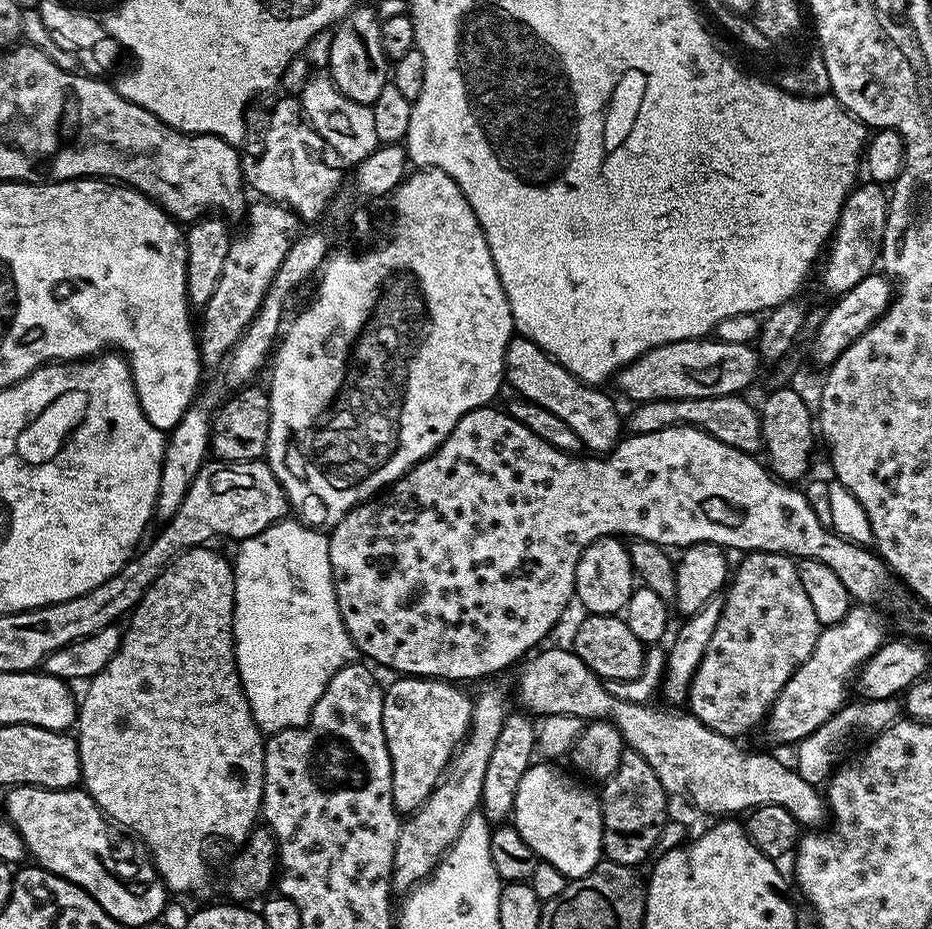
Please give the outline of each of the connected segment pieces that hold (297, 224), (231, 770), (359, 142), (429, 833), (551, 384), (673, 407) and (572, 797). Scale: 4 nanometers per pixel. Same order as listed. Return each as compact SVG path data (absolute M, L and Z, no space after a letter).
M263 198L256 201L253 208L251 205L247 209L248 225L244 233L233 235L230 254L226 254L226 262L222 262L222 278L218 278L210 302L206 302L199 313L200 320L198 316L200 363L205 369L219 369L232 353L238 338L242 338L250 326L254 314L258 314L258 306L262 306L262 298L266 298L266 290L270 290L270 282L274 282L282 258L286 258L302 228L300 217L289 207Z
M212 546L189 548L187 552L179 553L169 564L168 569L157 578L154 586L146 590L139 604L132 609L120 638L118 654L114 654L114 658L110 658L105 668L87 681L88 693L85 694L84 700L82 696L78 704L78 729L80 728L78 747L83 791L91 796L109 821L115 822L121 829L138 837L140 843L148 849L152 865L158 870L164 887L172 894L202 891L208 884L208 860L204 857L204 843L217 836L220 840L229 840L230 843L236 844L235 846L243 845L257 827L264 803L266 740L254 722L236 665L236 645L232 642L235 589L236 574L229 557L227 560L226 557L219 556Z
M327 74L313 75L298 99L307 123L321 141L323 139L349 166L362 163L380 144L378 130L374 126L374 114L366 104L350 102L346 94L336 89L336 83Z
M494 688L473 699L472 724L468 728L468 735L464 737L464 743L452 755L440 783L429 794L427 802L401 823L392 867L392 887L397 893L407 893L431 876L440 863L440 857L458 838L462 826L466 826L468 819L480 808L482 778L486 778L490 754L494 750L498 733L502 731L504 720L509 715L510 707L504 701L503 694Z
M519 334L513 335L506 346L504 359L504 378L507 387L512 387L517 397L534 402L538 406L546 406L550 414L558 414L578 438L582 438L584 448L592 454L607 454L620 443L622 433L622 416L616 404L600 386L584 383L570 370L566 370L552 356L544 352L533 340Z
M743 395L711 396L710 398L682 398L681 400L646 400L635 405L632 417L627 417L626 424L637 436L661 432L663 428L673 428L679 424L691 424L693 428L701 428L706 434L718 438L718 442L726 442L726 446L734 446L734 450L742 450L746 454L756 456L765 447L764 431L760 425L760 414L757 405L743 400Z
M533 763L522 774L522 782L518 782L518 794L514 798L511 823L526 838L530 850L534 850L540 860L550 862L550 866L558 866L562 874L569 880L576 880L580 876L590 874L590 870L602 859L602 814L600 813L600 801L595 791L583 788L581 781L575 775L567 776L556 768L551 768L551 763Z

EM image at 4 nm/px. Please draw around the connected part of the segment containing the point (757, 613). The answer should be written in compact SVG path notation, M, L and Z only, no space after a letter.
M749 552L743 559L744 561L737 568L735 565L734 571L731 573L730 583L727 585L726 595L724 596L722 618L718 618L718 626L714 626L714 638L710 638L710 646L706 646L706 654L702 654L702 662L694 674L686 701L692 715L699 718L706 726L710 726L710 730L733 738L741 738L740 736L746 735L751 728L756 728L759 724L761 727L765 723L768 713L772 711L772 704L782 690L782 686L786 686L786 682L790 682L794 670L798 670L798 666L802 666L802 662L806 662L806 658L812 656L822 627L818 622L818 614L814 614L814 605L810 603L810 597L806 595L806 589L802 587L799 563L793 557L784 556L781 552Z

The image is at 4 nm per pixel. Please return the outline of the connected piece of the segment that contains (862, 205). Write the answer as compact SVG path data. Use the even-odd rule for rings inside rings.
M865 183L853 188L844 199L836 230L832 233L826 248L826 259L823 261L825 264L820 272L820 280L832 298L858 286L862 278L873 275L875 268L872 267L875 264L877 267L880 260L880 249L884 246L884 231L888 217L889 193L879 183Z

